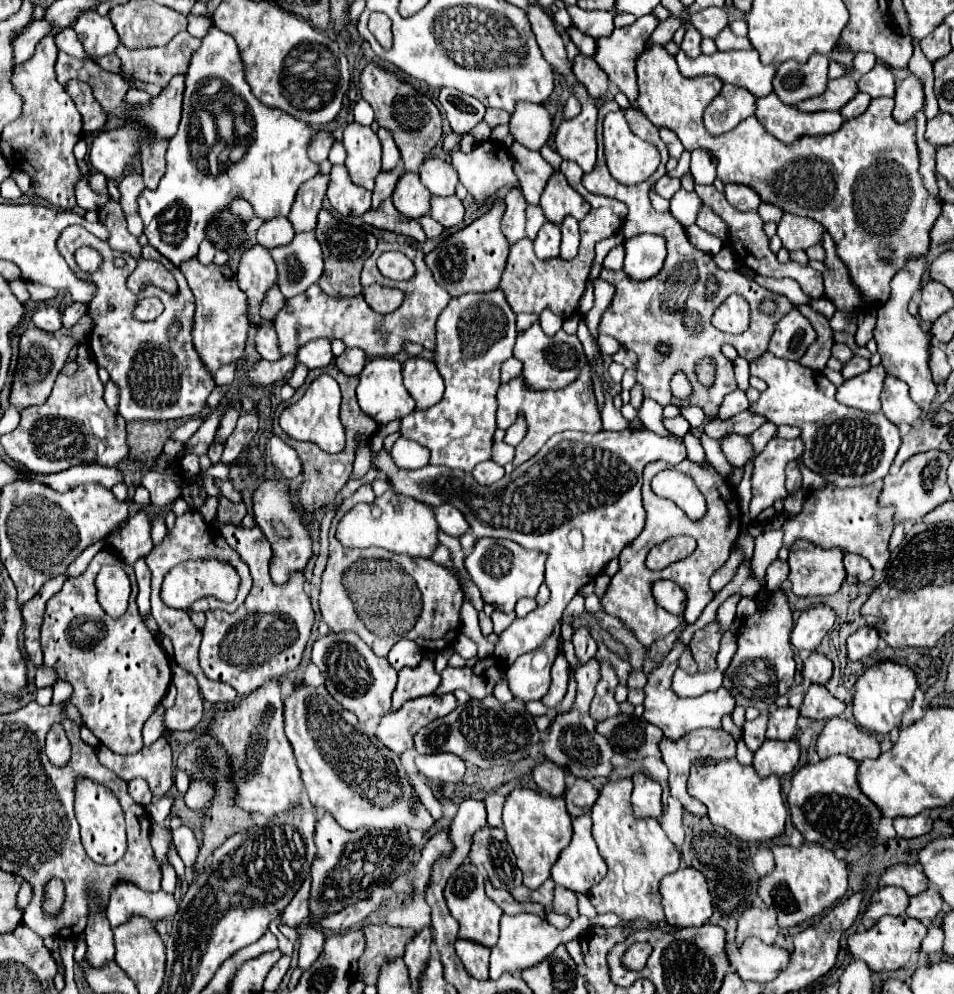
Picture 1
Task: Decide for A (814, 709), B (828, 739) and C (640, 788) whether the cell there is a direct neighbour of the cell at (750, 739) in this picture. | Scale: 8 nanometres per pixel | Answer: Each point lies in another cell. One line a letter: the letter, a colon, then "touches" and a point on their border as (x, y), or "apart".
A: apart
B: apart
C: apart

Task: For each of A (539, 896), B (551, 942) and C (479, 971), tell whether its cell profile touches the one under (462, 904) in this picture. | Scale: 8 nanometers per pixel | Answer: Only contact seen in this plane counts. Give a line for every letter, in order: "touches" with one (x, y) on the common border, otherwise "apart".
A: apart
B: touches (498, 931)
C: touches (474, 942)

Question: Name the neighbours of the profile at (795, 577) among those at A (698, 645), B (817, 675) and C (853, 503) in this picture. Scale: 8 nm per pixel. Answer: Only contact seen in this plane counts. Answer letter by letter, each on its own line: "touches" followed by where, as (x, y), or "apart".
A: apart
B: apart
C: touches (817, 544)

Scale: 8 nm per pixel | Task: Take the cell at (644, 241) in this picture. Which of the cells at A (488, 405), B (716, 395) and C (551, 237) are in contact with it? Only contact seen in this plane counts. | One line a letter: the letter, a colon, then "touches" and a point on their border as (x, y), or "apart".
A: apart
B: touches (663, 261)
C: apart

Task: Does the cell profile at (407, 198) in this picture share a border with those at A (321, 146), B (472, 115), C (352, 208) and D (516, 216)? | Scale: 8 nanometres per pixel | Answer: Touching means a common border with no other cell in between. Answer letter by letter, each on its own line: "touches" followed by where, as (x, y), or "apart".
A: apart
B: apart
C: apart
D: apart

